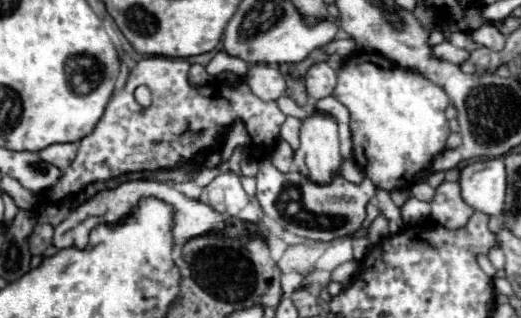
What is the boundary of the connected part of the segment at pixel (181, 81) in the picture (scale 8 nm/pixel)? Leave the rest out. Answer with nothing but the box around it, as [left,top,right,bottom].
[41,57,285,205]

